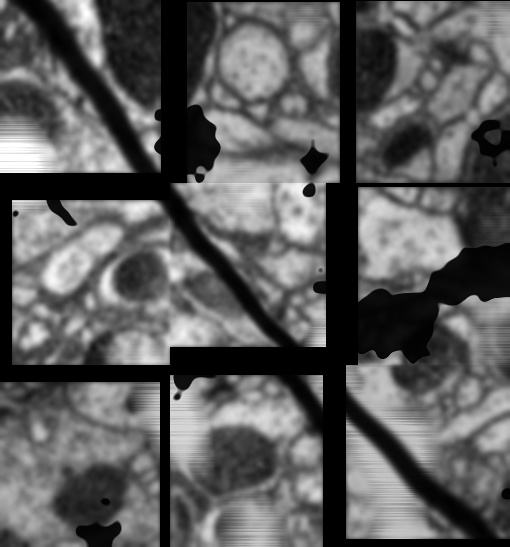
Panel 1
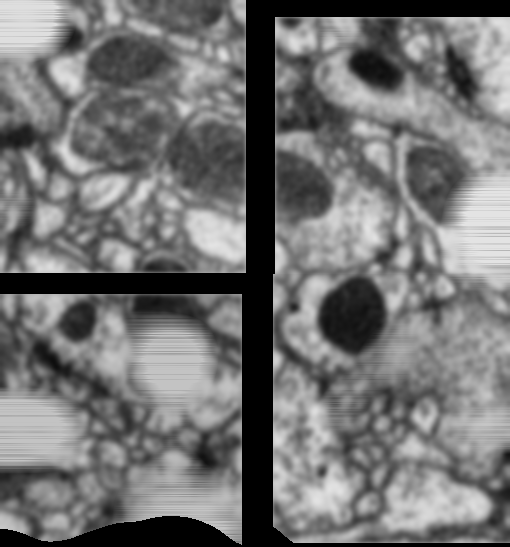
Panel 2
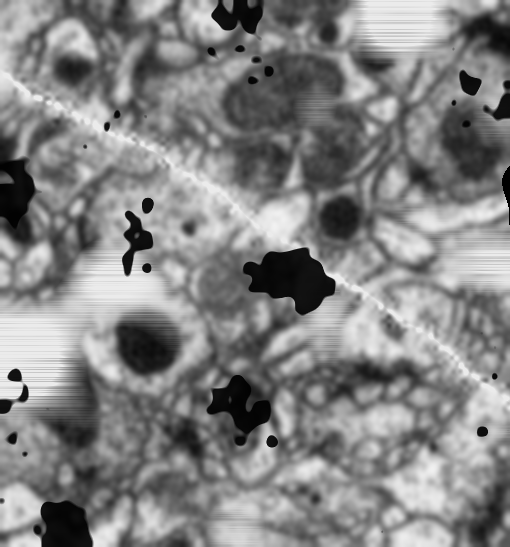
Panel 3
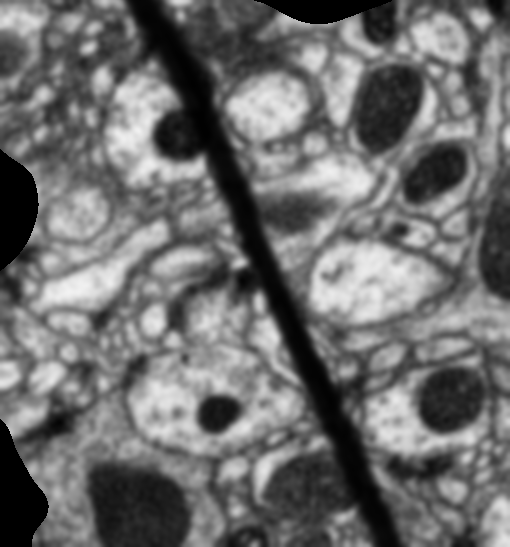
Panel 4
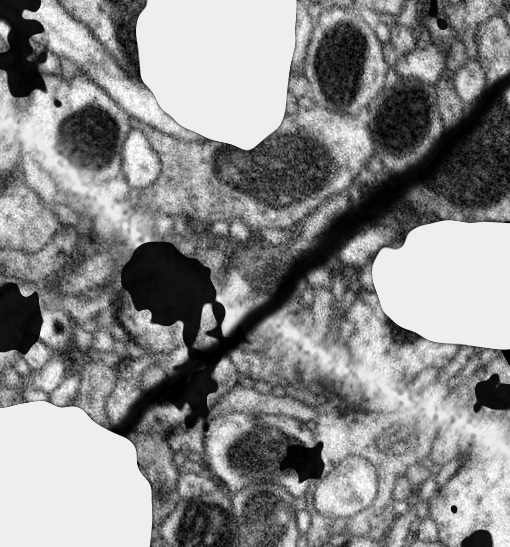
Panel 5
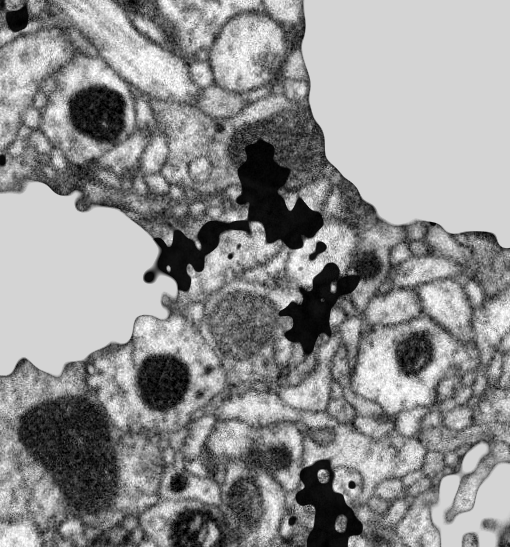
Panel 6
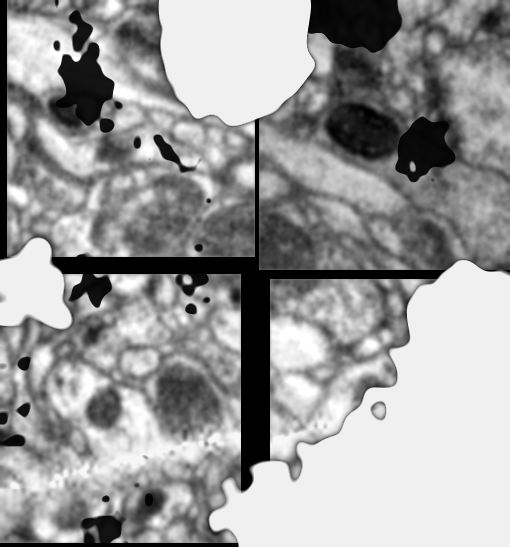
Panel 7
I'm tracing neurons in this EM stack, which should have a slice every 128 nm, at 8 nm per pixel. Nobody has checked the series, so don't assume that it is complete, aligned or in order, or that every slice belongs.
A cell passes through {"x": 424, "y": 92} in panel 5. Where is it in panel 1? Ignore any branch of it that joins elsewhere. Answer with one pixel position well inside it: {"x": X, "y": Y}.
{"x": 406, "y": 153}

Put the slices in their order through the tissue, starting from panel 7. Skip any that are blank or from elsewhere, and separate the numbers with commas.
7, 2, 3, 6, 5, 4, 1

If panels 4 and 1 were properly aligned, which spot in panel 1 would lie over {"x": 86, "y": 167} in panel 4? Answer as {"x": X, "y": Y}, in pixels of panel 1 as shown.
{"x": 37, "y": 107}

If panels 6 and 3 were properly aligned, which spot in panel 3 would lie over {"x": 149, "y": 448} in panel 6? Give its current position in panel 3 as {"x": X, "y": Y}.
{"x": 141, "y": 410}

